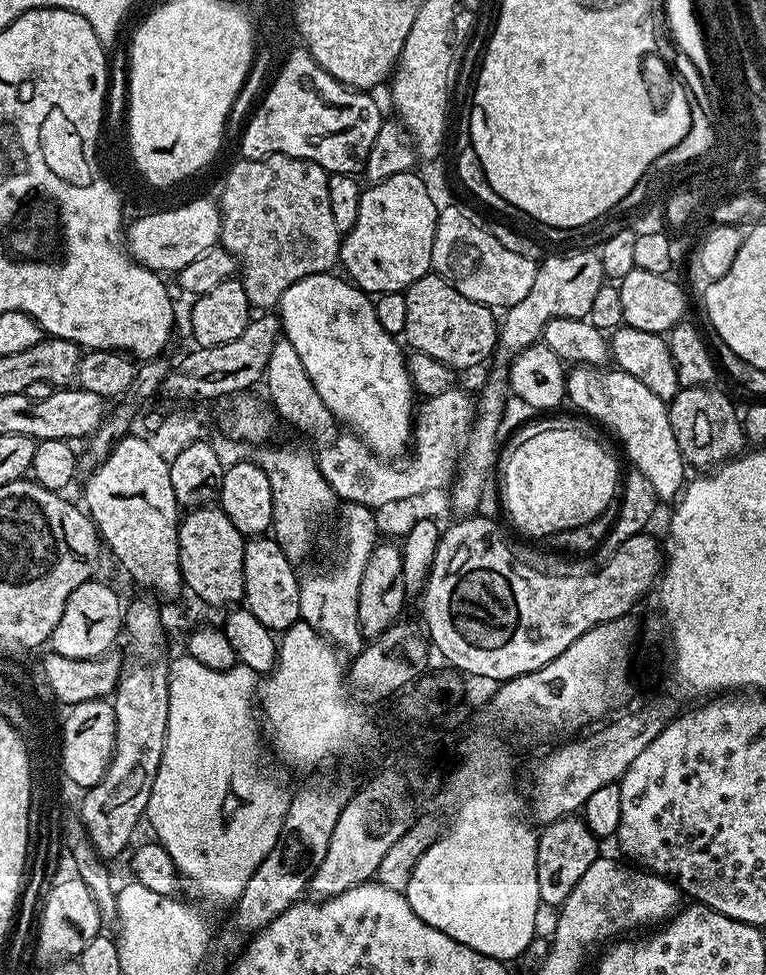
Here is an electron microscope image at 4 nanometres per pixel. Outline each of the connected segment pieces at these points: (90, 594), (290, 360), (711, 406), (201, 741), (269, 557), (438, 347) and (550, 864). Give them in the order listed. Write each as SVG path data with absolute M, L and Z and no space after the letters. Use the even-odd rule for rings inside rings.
M93 578L82 582L74 594L66 602L66 610L62 610L62 618L58 618L58 626L54 626L52 639L50 641L51 651L62 654L66 658L75 660L94 660L97 656L103 656L113 651L112 643L116 640L116 635L122 632L122 600L120 596L108 584L103 584L100 578Z
M287 338L274 342L270 358L266 361L262 384L263 387L268 387L266 396L275 415L280 420L284 419L290 427L297 428L302 435L309 436L312 440L327 441L337 435L337 418L328 409L326 402L322 402L318 390L314 390L314 382L310 382L310 374L306 374L306 366L302 366L302 358L298 355L298 350L294 350L294 342L290 342Z
M703 384L693 388L681 388L668 404L670 430L674 430L674 442L678 442L678 450L684 456L685 465L692 467L693 464L694 467L700 468L696 470L715 470L720 465L735 460L746 448L745 425L742 423L741 413L736 413L731 398L716 387Z
M181 654L176 661L173 659L168 665L170 706L168 707L168 717L166 718L166 742L162 750L162 762L158 766L158 774L154 774L154 790L150 794L146 820L147 823L148 820L152 823L152 828L156 831L155 839L170 854L170 858L174 862L177 873L184 878L189 876L206 895L213 896L216 900L234 902L242 894L246 882L250 882L250 874L256 870L258 865L262 862L262 858L266 858L266 854L270 854L270 850L276 848L276 843L280 837L280 831L283 826L285 826L286 814L289 813L289 804L293 797L291 789L289 788L288 790L286 788L285 782L272 774L268 774L268 770L265 767L266 758L262 746L263 739L261 731L260 734L258 732L260 724L257 717L255 720L251 713L252 708L254 712L254 699L259 682L259 673L251 670L250 666L239 662L228 671L210 670L210 666L202 666L202 662L194 662L192 656ZM235 812L238 819L249 820L252 824L228 824L228 819L230 819Z
M265 534L249 539L244 546L244 598L243 607L250 610L250 614L254 614L254 618L258 618L258 622L262 622L262 626L266 626L274 634L283 634L287 632L290 626L300 624L302 617L300 615L300 586L301 577L296 577L293 561L288 560L286 554L282 550L282 546L271 535Z
M429 274L418 278L404 292L406 298L406 326L402 333L403 339L408 339L409 349L430 354L430 358L438 358L446 366L454 370L460 368L476 368L484 359L491 357L496 351L496 337L498 335L498 316L493 309L487 308L485 304L474 302L466 298L466 294L458 294L454 286L450 286L442 277Z
M569 814L561 820L543 825L536 837L536 861L538 862L538 894L541 905L559 906L570 898L570 890L582 882L582 874L601 855L601 841L586 826L579 815Z

